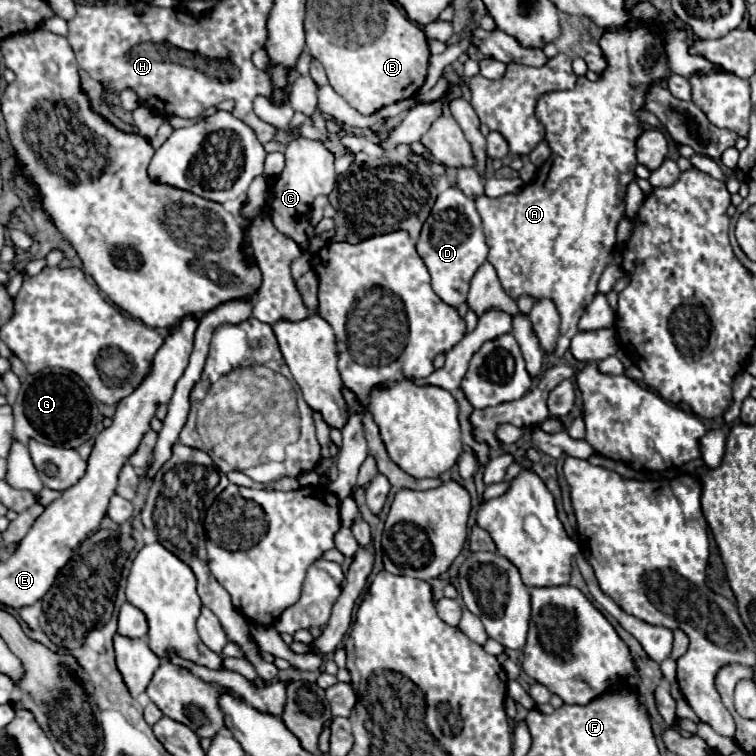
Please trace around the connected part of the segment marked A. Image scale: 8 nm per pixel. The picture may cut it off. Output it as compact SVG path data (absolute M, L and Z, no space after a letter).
M630 19L622 29L604 31L600 49L608 67L600 73L596 83L586 83L586 77L578 77L574 89L548 93L548 97L538 101L536 113L546 127L544 139L548 141L552 155L536 171L536 179L532 179L530 187L522 187L514 195L508 193L496 199L486 195L476 199L486 243L490 247L488 261L496 269L506 295L512 299L522 295L536 299L544 297L556 305L562 317L556 357L564 355L570 339L578 333L578 319L598 293L598 279L610 263L610 253L616 243L616 227L624 217L626 187L634 179L636 141L644 131L640 109L644 109L646 93L650 85L662 83L670 75L662 37L636 19Z

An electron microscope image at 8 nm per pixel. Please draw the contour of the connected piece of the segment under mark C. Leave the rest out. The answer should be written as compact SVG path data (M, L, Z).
M298 137L294 141L288 143L286 147L286 165L284 171L276 177L272 177L272 183L268 185L268 205L264 207L264 213L272 219L274 227L290 237L302 251L308 249L310 239L314 235L320 235L328 229L334 227L332 219L320 219L316 225L312 225L310 221L310 209L312 209L312 201L318 195L326 195L332 193L334 185L336 185L336 173L334 173L334 155L318 141L306 139L306 137Z

